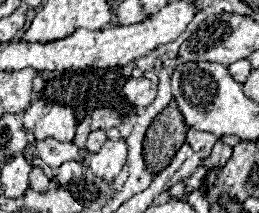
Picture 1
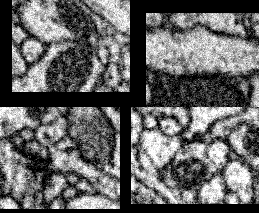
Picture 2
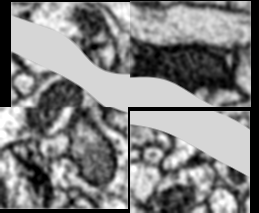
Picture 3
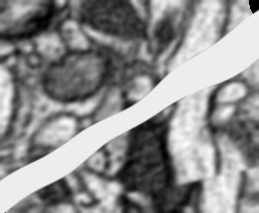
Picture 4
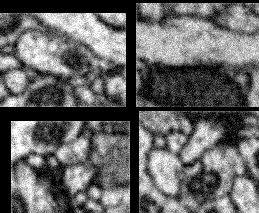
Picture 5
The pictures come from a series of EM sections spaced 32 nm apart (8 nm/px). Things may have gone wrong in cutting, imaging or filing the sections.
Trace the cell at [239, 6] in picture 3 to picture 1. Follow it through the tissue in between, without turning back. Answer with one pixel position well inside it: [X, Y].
[1, 30]

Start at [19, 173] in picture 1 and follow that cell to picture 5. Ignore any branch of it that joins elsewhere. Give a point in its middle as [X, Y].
[245, 195]

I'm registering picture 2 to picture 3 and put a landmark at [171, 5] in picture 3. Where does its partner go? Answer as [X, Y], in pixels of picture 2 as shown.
[191, 27]

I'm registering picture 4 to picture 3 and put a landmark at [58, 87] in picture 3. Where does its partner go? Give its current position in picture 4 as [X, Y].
[134, 15]

